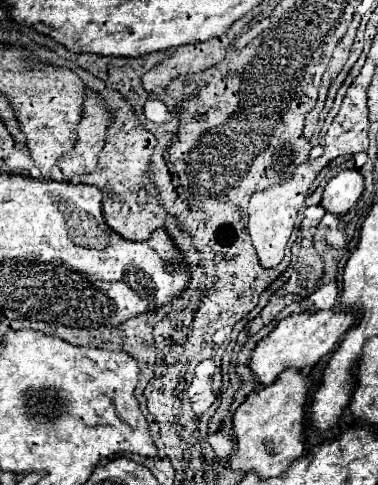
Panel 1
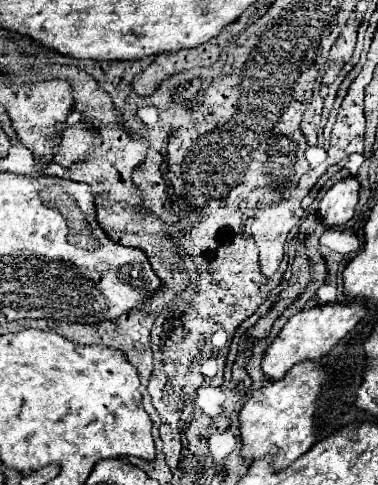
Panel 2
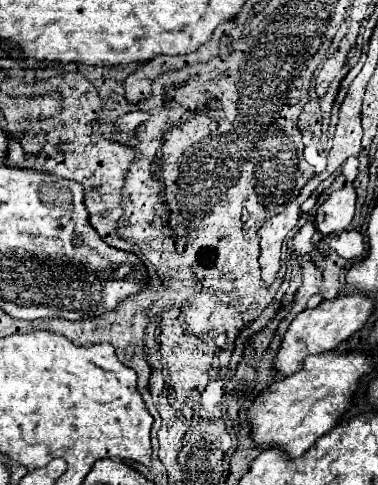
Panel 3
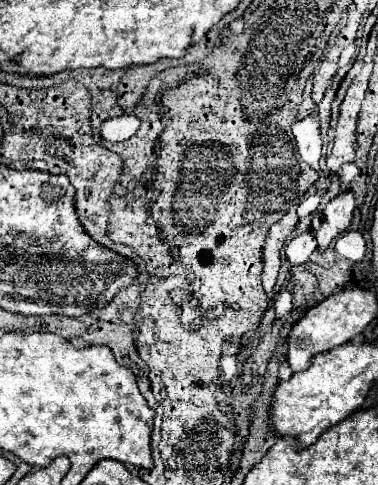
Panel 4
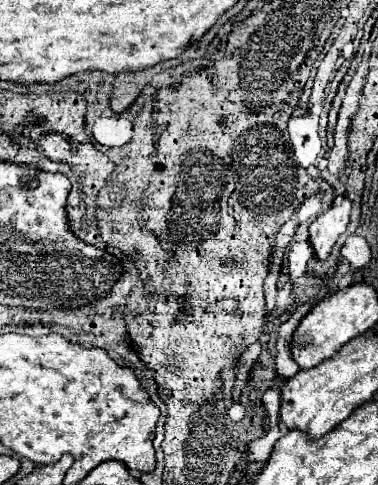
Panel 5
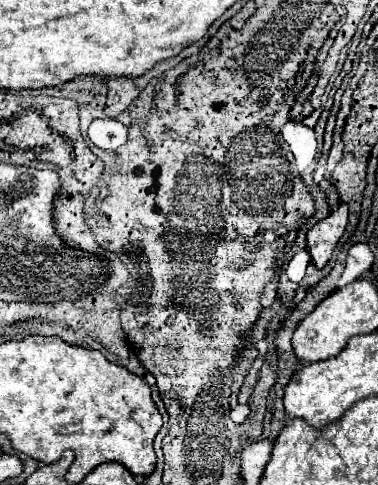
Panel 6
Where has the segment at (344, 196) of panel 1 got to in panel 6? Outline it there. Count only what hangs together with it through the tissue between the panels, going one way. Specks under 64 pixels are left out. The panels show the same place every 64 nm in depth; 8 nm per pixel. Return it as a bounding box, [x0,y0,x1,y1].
[306,204,348,270]

